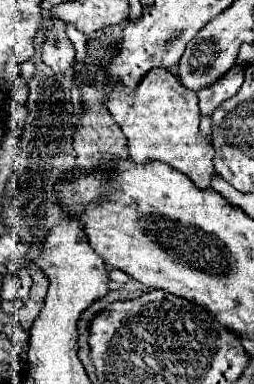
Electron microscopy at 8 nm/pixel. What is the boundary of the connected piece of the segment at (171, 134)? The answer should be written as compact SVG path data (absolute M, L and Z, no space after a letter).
M153 67L149 73L143 75L139 85L135 87L133 93L127 93L123 87L115 87L113 93L107 97L107 109L111 111L113 119L121 127L123 135L127 137L127 149L129 157L137 163L143 163L145 159L155 159L171 165L173 169L185 173L197 187L205 189L209 187L209 179L215 173L213 171L213 147L211 139L201 139L199 135L199 107L197 107L197 95L189 93L173 73L169 73L163 67Z

